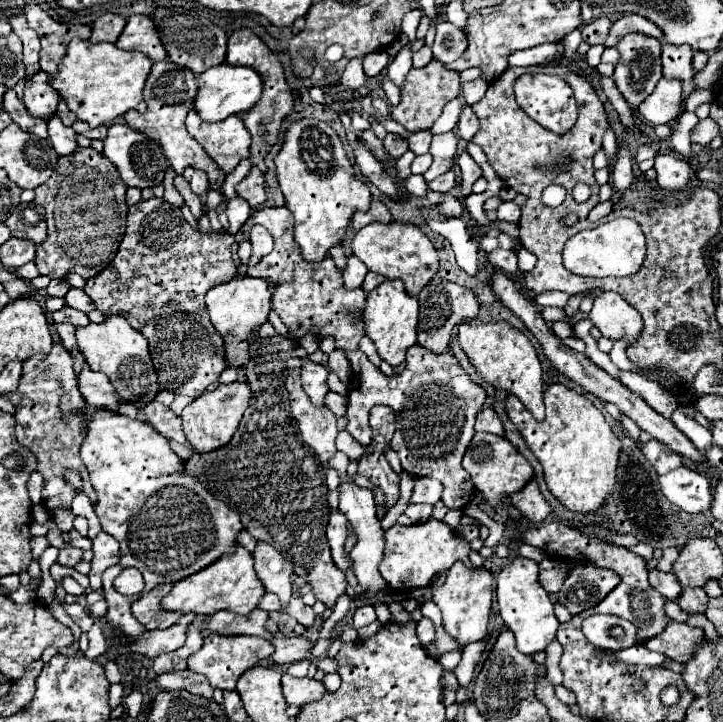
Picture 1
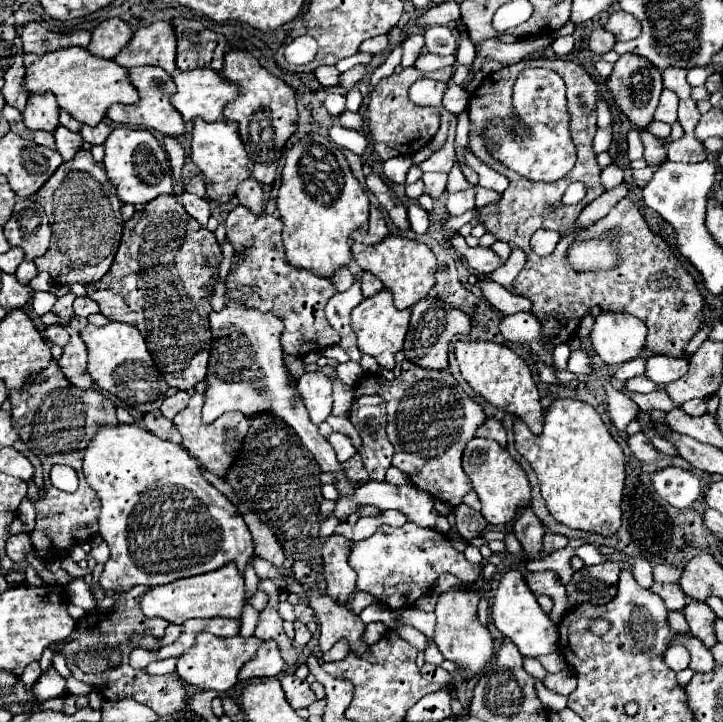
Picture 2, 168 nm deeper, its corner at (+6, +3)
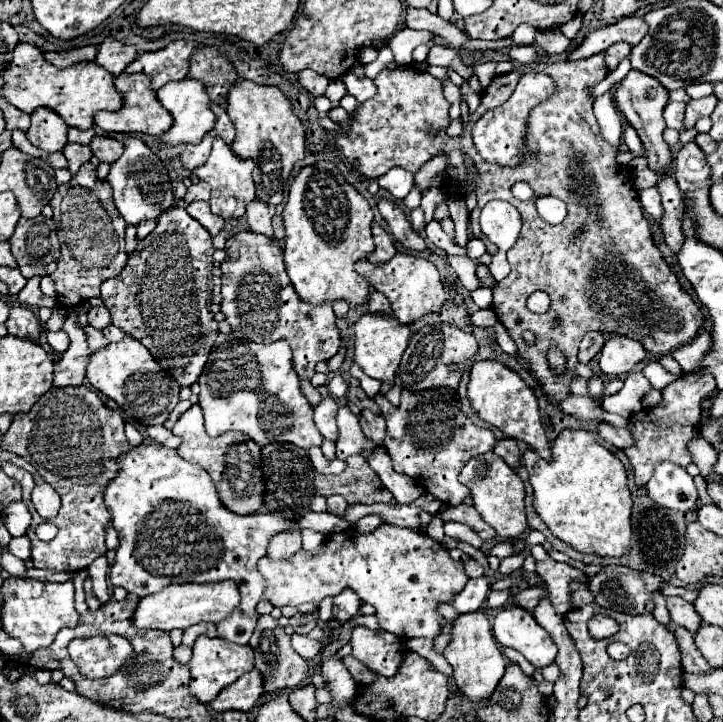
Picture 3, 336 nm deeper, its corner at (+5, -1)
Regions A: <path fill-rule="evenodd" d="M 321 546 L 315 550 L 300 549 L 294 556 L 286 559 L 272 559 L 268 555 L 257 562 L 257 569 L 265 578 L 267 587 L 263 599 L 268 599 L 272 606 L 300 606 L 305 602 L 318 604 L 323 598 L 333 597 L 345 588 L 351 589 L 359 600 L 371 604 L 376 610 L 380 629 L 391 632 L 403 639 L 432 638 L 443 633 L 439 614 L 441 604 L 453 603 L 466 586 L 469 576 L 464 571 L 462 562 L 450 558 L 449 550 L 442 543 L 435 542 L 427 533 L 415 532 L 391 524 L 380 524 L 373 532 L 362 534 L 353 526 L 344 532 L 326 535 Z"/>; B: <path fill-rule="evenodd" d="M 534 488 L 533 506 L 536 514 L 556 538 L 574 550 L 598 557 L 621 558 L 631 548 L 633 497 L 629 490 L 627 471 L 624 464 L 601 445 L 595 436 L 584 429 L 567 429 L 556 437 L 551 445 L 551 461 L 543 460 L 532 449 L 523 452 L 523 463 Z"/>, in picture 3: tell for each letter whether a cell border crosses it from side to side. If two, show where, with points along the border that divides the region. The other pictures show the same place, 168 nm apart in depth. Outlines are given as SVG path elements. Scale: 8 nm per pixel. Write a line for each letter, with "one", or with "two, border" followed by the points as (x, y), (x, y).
A: one
B: one

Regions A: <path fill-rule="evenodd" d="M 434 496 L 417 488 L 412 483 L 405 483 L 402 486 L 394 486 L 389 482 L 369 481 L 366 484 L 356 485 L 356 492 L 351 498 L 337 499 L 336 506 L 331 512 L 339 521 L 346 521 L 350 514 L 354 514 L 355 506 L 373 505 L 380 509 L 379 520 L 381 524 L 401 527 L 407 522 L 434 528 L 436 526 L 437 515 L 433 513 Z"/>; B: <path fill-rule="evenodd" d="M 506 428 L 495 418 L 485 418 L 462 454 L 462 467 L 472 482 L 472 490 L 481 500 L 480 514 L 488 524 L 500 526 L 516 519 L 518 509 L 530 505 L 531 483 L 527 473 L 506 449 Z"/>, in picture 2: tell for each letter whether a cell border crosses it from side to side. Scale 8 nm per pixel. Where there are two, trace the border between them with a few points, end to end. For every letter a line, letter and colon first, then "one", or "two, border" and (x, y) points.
A: two, border (380, 511), (388, 508), (400, 511), (408, 521)
B: two, border (476, 437), (493, 439), (505, 447)

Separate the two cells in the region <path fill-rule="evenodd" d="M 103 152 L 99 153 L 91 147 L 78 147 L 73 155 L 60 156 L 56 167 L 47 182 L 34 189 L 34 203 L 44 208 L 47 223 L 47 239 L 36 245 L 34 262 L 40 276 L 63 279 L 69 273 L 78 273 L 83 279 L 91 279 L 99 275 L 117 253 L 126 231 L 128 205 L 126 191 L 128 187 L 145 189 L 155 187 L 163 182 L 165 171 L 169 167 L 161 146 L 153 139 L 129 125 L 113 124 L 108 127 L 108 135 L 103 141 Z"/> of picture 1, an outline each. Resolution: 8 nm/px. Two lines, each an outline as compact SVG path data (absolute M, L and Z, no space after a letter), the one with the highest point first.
M113 124L108 127L108 135L103 143L102 155L105 155L108 161L111 161L117 168L119 178L123 180L127 188L135 187L142 190L145 187L153 188L163 182L165 171L167 171L170 162L161 150L161 146L144 133L132 129L129 125Z
M79 146L73 155L60 156L51 178L34 189L34 203L44 208L48 234L44 243L36 245L34 262L40 276L47 276L53 280L63 279L69 273L78 273L83 279L88 280L108 267L126 231L127 189L113 163L91 147Z

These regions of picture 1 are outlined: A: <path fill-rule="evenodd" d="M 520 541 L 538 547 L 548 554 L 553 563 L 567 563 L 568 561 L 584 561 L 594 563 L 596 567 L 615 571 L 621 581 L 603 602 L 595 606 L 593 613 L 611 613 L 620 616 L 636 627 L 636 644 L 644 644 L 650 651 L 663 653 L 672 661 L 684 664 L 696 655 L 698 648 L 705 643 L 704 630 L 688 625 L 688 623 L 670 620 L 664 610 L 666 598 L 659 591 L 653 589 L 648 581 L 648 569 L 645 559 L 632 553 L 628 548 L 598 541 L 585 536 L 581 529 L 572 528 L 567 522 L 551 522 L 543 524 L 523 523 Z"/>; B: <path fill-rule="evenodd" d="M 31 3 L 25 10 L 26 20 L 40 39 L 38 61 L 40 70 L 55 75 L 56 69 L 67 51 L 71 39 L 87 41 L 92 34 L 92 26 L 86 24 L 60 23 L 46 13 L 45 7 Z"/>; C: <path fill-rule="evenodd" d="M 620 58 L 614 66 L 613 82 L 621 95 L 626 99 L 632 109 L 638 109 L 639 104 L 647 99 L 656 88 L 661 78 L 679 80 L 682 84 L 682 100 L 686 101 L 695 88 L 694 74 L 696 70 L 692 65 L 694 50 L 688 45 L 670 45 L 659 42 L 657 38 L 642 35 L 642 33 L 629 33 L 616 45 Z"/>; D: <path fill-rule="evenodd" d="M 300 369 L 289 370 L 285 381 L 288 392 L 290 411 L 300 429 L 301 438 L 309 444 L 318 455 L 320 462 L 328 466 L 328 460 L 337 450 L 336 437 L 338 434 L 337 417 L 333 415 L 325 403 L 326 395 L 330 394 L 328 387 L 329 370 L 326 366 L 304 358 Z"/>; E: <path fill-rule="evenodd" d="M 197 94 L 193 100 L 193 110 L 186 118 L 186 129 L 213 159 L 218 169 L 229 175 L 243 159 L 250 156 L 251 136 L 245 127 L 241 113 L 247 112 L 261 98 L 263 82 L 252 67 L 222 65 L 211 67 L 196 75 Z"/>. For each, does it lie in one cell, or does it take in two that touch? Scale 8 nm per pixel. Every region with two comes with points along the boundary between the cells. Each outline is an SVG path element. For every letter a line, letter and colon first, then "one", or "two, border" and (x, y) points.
A: two, border (670, 620), (658, 634), (643, 643)
B: one
C: two, border (663, 43), (660, 54), (661, 74), (663, 76)
D: two, border (300, 369), (300, 381), (305, 394), (317, 406), (325, 406)
E: two, border (193, 110), (207, 122), (217, 122), (231, 114), (239, 115)

